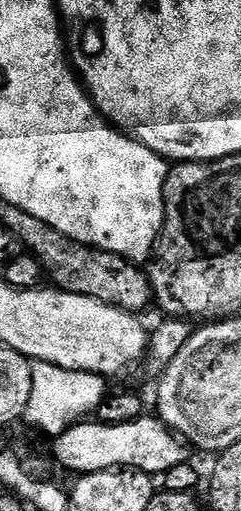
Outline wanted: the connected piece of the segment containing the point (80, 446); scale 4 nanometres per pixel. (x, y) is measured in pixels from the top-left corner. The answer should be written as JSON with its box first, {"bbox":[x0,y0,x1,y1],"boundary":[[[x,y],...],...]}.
{"bbox":[55,417,189,476],"boundary":[[[141,417],[122,425],[106,425],[99,421],[81,421],[69,427],[61,435],[55,436],[55,462],[68,471],[76,471],[77,476],[131,469],[144,471],[147,475],[158,476],[174,465],[189,462],[189,448],[173,432],[169,431],[159,418]]]}

